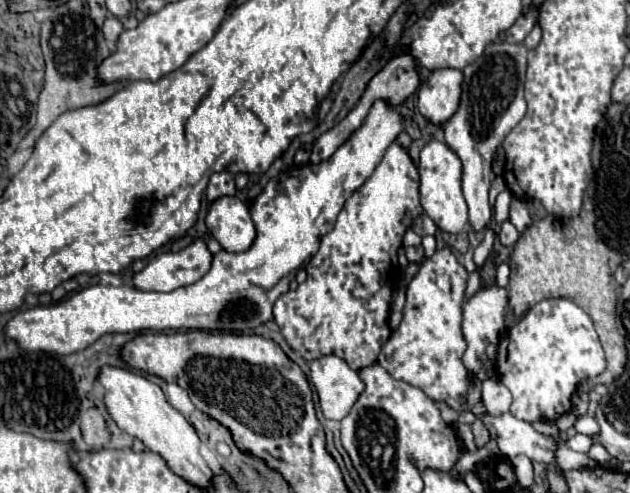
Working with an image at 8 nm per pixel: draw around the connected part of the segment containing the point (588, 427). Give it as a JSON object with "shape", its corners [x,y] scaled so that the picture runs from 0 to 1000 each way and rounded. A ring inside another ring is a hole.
{"shape":[[[924,842],[914,850],[914,874],[927,878],[927,882],[946,882],[949,878],[949,854],[937,842]]]}

